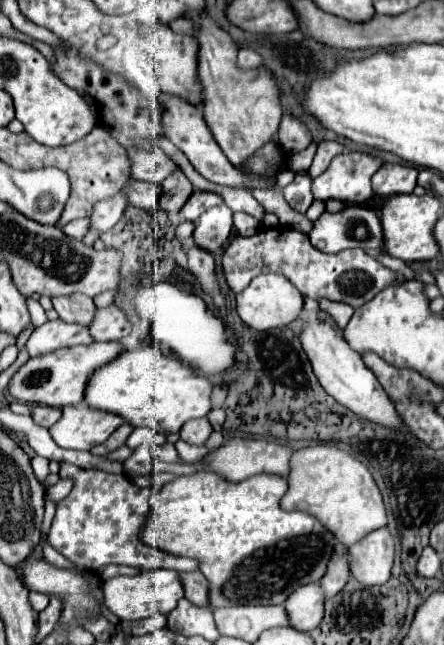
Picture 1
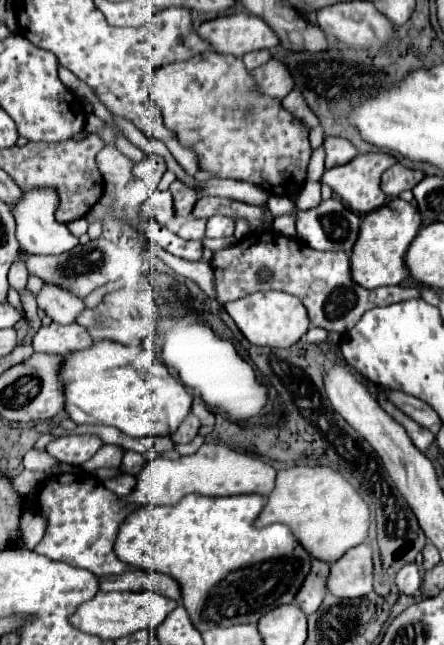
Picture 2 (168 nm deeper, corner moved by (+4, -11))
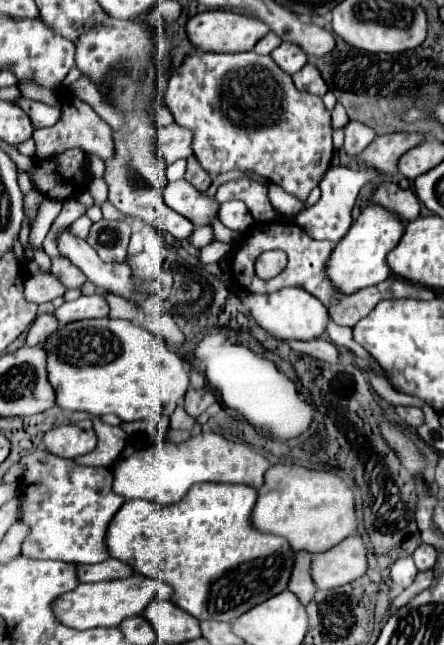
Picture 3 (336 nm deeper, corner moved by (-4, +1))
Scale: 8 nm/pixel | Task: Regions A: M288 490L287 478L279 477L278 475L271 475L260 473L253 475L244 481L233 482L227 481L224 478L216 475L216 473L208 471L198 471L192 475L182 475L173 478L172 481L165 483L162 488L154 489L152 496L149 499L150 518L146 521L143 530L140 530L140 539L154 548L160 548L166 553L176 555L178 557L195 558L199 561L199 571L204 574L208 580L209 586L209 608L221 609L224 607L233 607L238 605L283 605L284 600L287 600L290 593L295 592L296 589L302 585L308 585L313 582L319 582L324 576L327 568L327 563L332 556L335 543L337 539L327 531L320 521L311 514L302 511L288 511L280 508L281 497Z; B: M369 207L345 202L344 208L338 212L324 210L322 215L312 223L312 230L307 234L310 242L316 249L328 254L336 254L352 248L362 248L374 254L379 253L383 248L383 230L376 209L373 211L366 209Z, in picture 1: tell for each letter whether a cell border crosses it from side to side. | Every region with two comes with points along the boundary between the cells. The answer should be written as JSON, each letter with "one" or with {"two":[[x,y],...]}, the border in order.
{"A":"one","B":"one"}

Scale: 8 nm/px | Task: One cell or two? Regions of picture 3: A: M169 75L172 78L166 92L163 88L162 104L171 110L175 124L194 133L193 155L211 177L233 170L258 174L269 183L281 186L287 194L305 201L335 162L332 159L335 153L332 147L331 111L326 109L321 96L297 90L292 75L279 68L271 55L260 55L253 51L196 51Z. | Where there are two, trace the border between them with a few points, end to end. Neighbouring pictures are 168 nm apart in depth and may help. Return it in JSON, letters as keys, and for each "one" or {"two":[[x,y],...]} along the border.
{"A":"one"}

